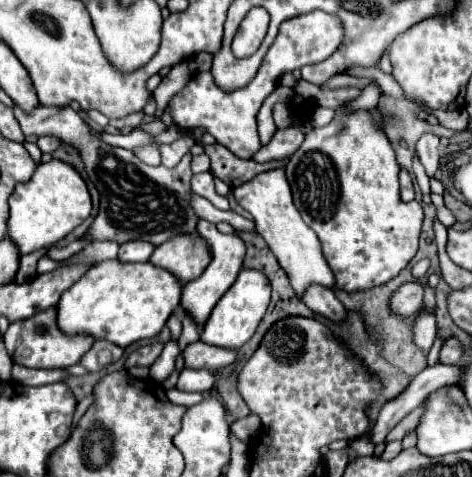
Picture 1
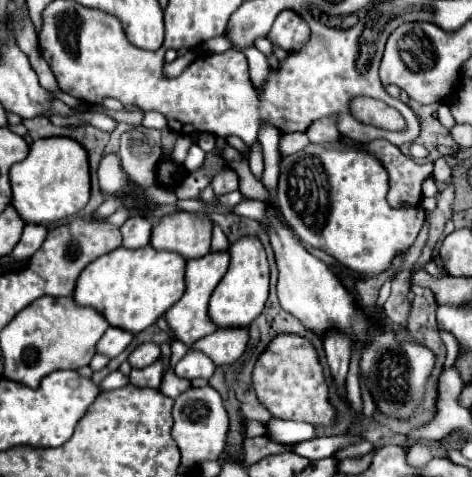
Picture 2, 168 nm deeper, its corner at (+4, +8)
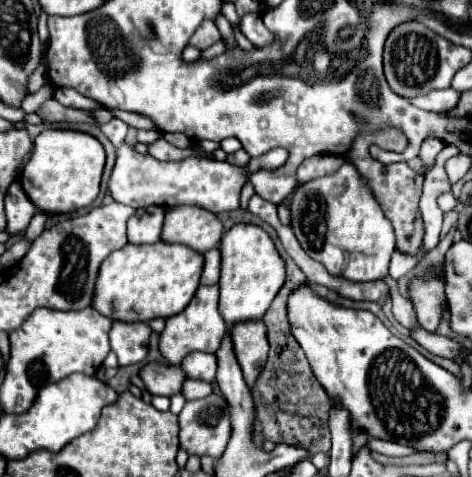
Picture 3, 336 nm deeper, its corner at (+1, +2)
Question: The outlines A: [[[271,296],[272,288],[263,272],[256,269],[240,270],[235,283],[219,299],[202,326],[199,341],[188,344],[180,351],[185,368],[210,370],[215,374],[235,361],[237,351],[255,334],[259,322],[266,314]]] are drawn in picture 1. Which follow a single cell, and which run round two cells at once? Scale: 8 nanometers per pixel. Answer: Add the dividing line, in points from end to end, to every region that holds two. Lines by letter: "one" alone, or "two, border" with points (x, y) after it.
A: two, border (199, 339), (213, 346), (236, 351)

